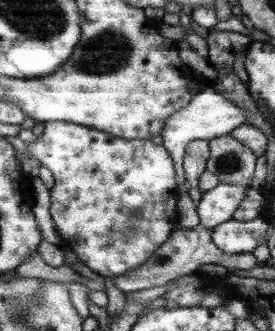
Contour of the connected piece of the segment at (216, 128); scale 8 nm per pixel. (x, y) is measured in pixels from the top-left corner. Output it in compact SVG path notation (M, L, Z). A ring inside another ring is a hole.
M213 86L207 87L197 92L191 98L190 104L187 104L183 109L174 111L174 114L167 116L162 123L163 145L169 150L174 157L174 164L178 172L179 189L185 181L184 173L184 156L186 155L186 148L191 144L191 141L205 140L210 141L227 135L234 131L235 128L246 124L246 113L233 105L231 101L225 99L223 95L215 92Z

